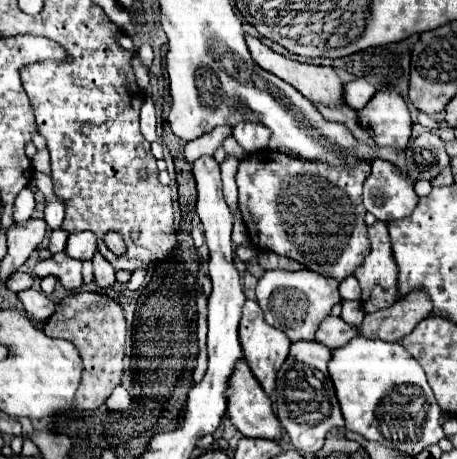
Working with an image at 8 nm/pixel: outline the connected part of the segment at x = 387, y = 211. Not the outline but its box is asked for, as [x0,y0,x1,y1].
[364,160,418,222]

